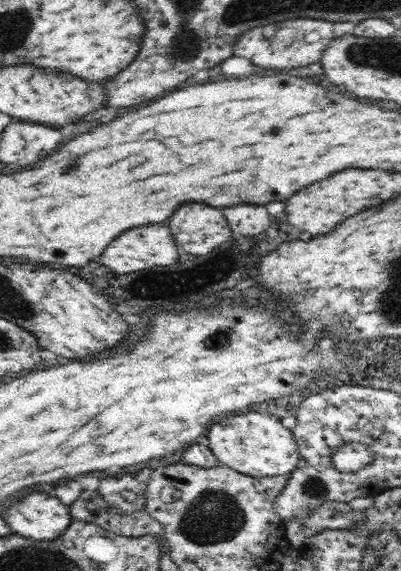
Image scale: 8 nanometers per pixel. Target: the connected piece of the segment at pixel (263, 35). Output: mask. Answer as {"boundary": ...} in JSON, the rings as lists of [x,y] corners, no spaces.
{"boundary":[[[294,18],[292,22],[252,27],[236,41],[233,55],[250,58],[252,64],[260,68],[303,68],[308,64],[316,64],[321,60],[328,43],[335,37],[333,23],[321,18]]]}

